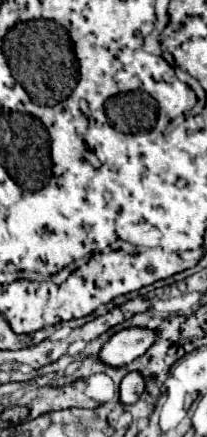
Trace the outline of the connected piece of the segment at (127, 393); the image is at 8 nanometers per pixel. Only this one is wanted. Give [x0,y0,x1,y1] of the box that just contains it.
[119,371,145,405]

